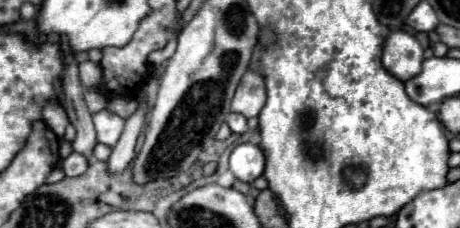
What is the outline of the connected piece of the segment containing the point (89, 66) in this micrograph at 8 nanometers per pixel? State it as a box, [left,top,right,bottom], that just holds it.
[80,62,102,88]

